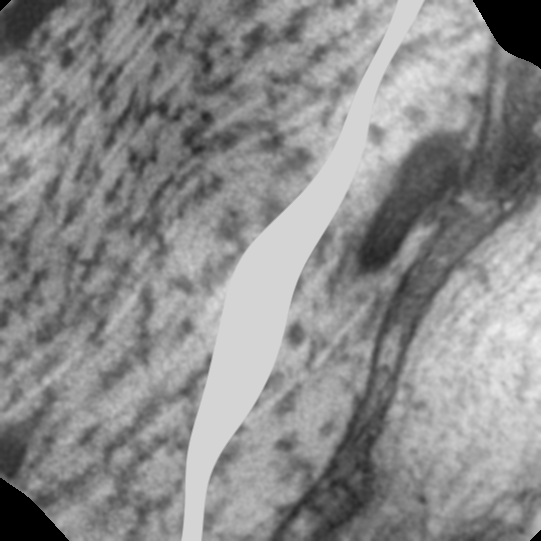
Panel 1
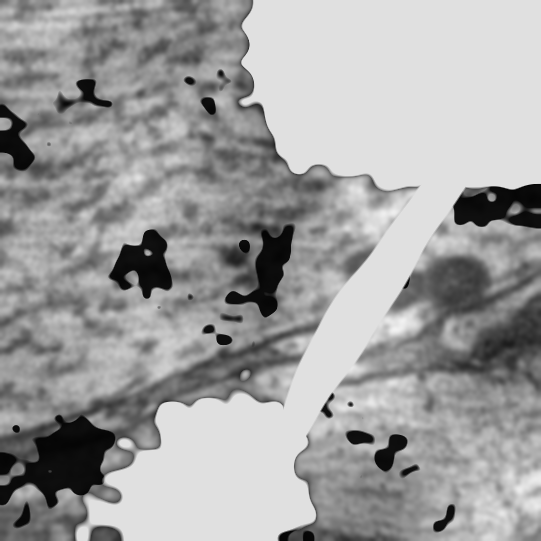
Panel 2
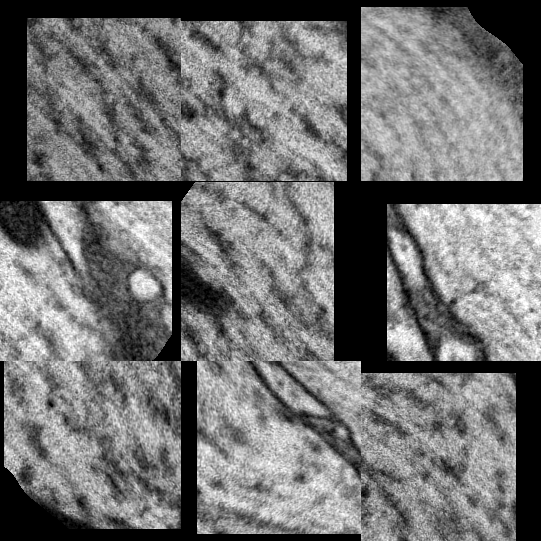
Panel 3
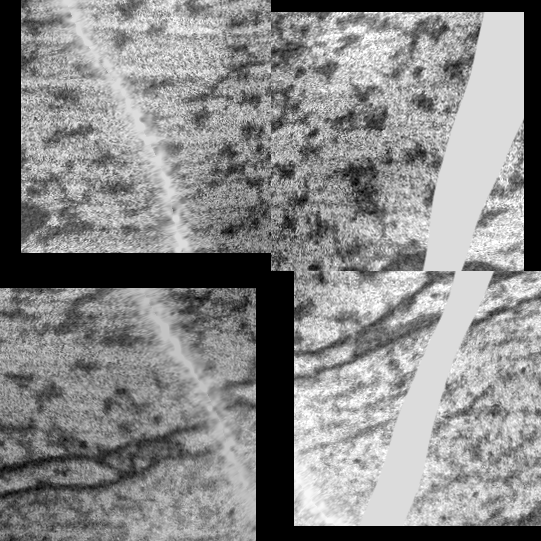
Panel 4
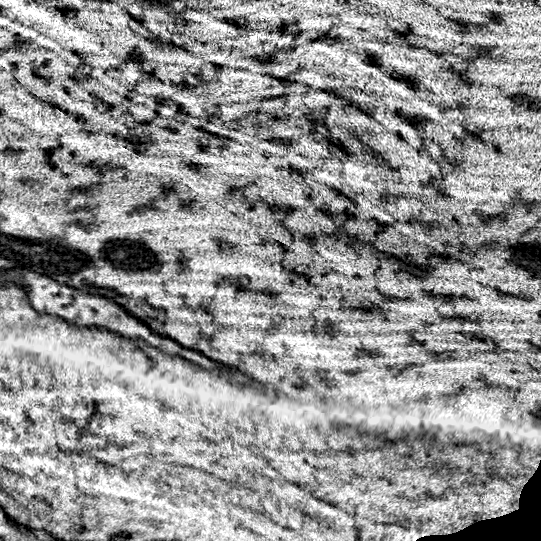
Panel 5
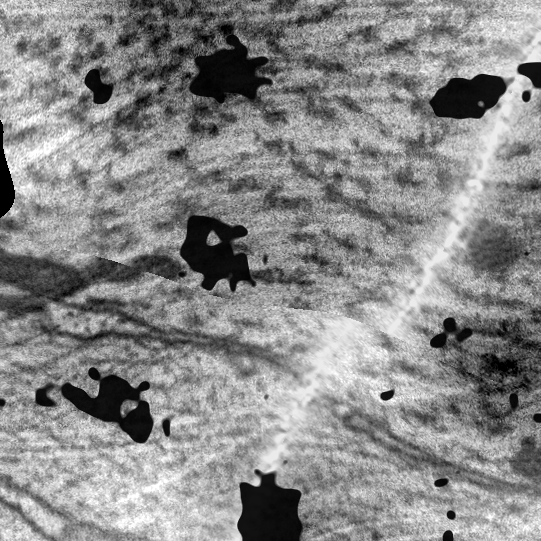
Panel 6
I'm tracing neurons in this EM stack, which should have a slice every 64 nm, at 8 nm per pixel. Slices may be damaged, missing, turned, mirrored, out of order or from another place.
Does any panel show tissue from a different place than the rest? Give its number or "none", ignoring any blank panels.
none

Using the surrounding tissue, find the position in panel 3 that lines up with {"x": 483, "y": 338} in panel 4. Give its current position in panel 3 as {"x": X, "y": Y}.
{"x": 497, "y": 335}

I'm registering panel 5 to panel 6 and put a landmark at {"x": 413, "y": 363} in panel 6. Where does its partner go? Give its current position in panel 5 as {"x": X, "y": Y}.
{"x": 441, "y": 350}

